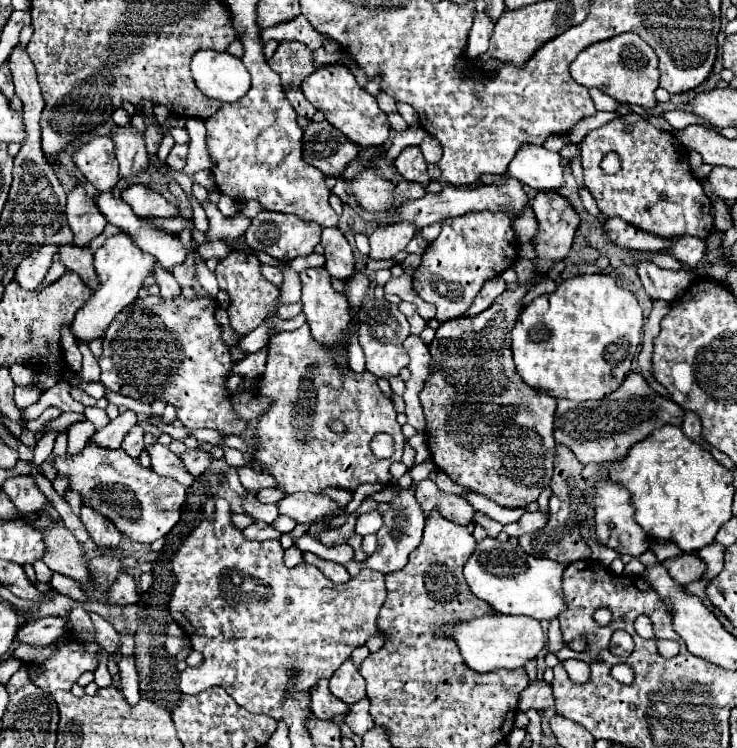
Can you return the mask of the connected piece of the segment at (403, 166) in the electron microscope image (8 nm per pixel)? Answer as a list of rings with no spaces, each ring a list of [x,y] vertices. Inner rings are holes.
[[[418,145],[402,149],[402,153],[396,157],[394,165],[396,165],[398,173],[408,181],[418,181],[422,185],[430,183],[430,177],[426,171],[426,161],[424,161],[424,155]]]

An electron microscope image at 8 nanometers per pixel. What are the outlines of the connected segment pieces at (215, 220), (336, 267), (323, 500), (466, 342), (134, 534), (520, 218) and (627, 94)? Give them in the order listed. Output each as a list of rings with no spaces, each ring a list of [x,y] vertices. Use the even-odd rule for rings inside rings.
[[[204,203],[202,207],[204,207],[204,211],[208,215],[208,223],[210,223],[210,227],[206,231],[208,241],[218,241],[218,239],[224,239],[224,237],[236,239],[250,225],[250,219],[244,213],[238,213],[236,217],[224,217],[214,203]]]
[[[338,227],[322,229],[322,247],[326,257],[326,269],[340,281],[346,281],[354,273],[352,247]]]
[[[294,493],[282,497],[276,507],[280,515],[288,515],[296,523],[312,523],[328,513],[336,513],[336,501],[328,495],[312,495],[312,493]]]
[[[526,285],[504,291],[486,311],[442,323],[430,343],[430,375],[420,391],[436,467],[502,507],[526,507],[536,501],[550,483],[556,453],[556,399],[526,385],[512,361],[510,331],[526,291]]]
[[[88,441],[78,455],[56,457],[54,465],[58,477],[68,479],[68,491],[78,493],[84,507],[90,507],[110,519],[130,541],[154,543],[156,539],[164,537],[180,519],[186,489],[176,479],[160,477],[150,467],[142,467],[140,461],[130,457],[122,447],[104,449],[94,441]]]
[[[526,209],[526,211],[522,211],[520,215],[514,217],[512,227],[514,227],[516,239],[518,239],[520,243],[530,243],[532,237],[536,237],[536,227],[538,227],[538,225],[536,225],[534,213]]]
[[[622,33],[612,39],[592,43],[584,51],[580,51],[578,57],[570,63],[570,73],[574,81],[578,81],[580,85],[596,87],[620,103],[642,105],[642,107],[656,105],[654,89],[658,87],[658,77],[660,77],[658,57],[652,51],[652,47],[636,33]]]

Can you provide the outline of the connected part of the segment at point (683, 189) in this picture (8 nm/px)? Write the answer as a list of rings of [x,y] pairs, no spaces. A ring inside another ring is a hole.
[[[616,117],[604,127],[590,131],[580,143],[580,153],[586,187],[604,217],[620,217],[636,229],[664,239],[684,235],[706,239],[714,229],[712,201],[692,175],[688,151],[676,137],[652,127],[644,117]],[[608,151],[616,151],[622,159],[622,167],[616,175],[606,175],[600,169],[600,161]]]

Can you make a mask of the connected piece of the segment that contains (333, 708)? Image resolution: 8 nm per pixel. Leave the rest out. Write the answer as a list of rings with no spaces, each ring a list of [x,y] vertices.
[[[318,681],[312,689],[312,711],[316,717],[320,719],[334,719],[336,715],[344,715],[348,713],[348,705],[344,705],[344,701],[340,701],[338,697],[332,697],[330,689],[328,689],[328,681]]]

